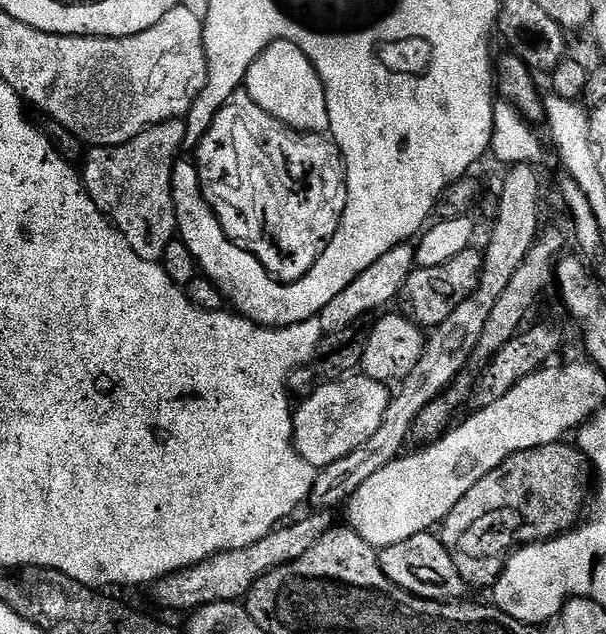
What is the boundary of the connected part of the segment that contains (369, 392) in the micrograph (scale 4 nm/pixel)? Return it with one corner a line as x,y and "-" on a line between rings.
351,376
346,380
327,380
324,386
317,387
300,406
298,403
294,411
295,451
308,462
313,456
315,442
319,442
319,434
325,430
335,430
333,424
335,420
343,420
343,457
349,457
356,450
364,449
370,443
371,437
381,428
382,417
389,401
387,390
388,387
384,383
374,382
366,376

